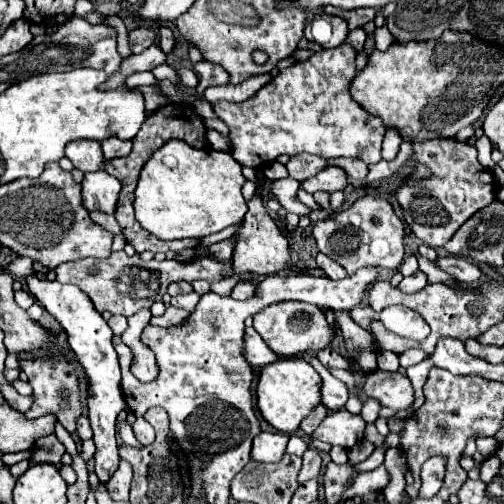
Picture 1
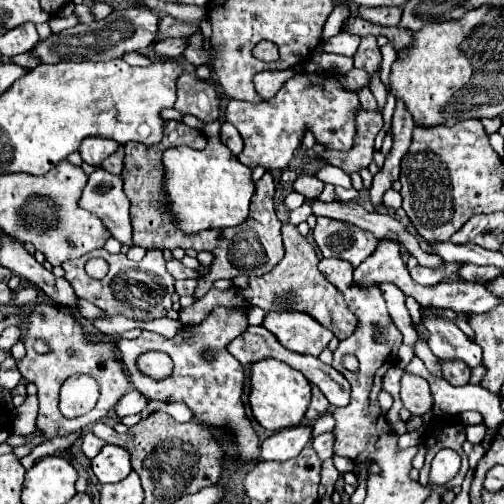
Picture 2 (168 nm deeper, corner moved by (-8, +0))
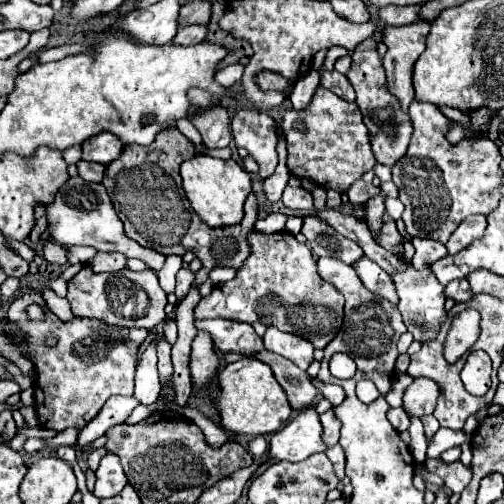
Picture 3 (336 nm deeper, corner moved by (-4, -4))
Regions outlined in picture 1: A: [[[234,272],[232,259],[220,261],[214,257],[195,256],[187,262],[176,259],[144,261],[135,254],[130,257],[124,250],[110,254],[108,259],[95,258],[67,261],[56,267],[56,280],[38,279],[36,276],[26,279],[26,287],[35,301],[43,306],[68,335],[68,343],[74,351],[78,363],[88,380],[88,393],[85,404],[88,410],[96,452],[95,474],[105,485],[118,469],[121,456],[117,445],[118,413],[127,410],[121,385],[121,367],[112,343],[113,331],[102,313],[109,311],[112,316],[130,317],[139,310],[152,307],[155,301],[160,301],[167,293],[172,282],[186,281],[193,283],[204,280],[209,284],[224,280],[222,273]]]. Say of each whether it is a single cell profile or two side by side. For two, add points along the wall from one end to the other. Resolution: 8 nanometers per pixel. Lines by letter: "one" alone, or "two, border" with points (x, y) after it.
A: two, border (56, 280), (62, 283), (75, 284), (101, 313)

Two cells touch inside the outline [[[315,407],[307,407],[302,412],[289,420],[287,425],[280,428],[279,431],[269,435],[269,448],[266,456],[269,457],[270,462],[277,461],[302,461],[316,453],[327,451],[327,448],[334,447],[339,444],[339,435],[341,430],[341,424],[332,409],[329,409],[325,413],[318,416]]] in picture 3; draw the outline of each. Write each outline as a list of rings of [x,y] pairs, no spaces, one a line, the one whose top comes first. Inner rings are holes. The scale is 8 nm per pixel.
[[[314,408],[303,409],[287,425],[269,435],[266,456],[270,462],[298,462],[309,455],[327,451],[321,438],[323,427]]]
[[[329,409],[325,413],[319,415],[320,424],[322,424],[323,431],[321,432],[321,438],[324,445],[327,448],[334,447],[339,444],[339,435],[341,430],[341,424],[332,409]]]

